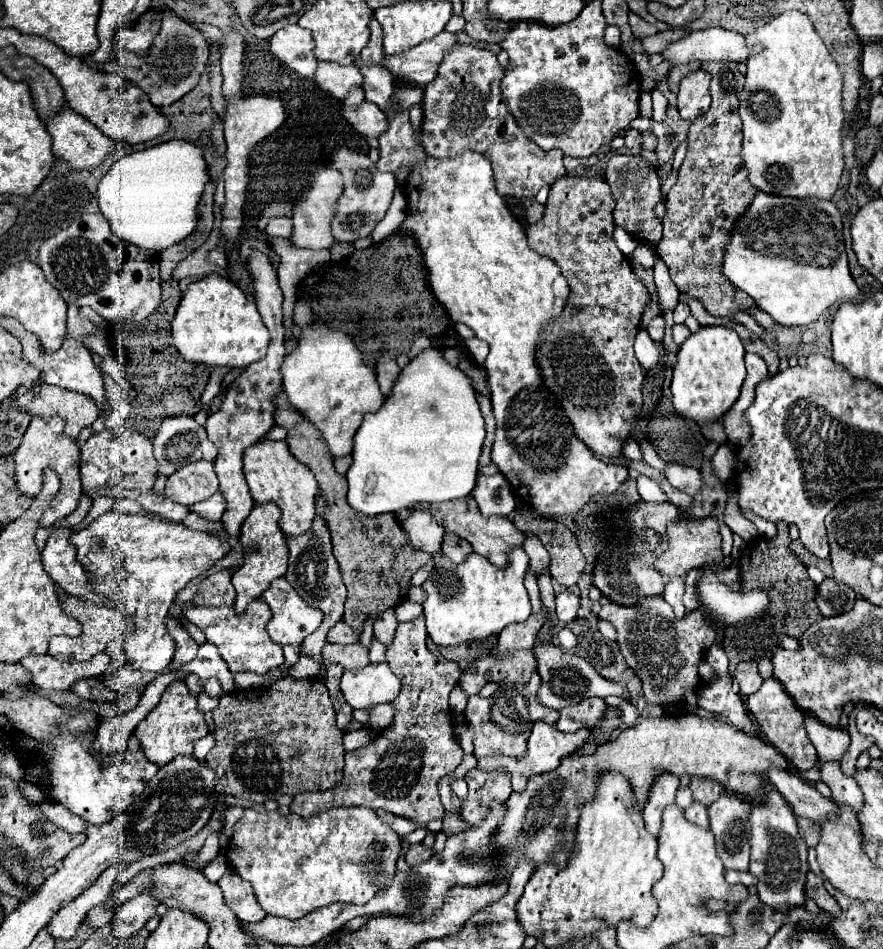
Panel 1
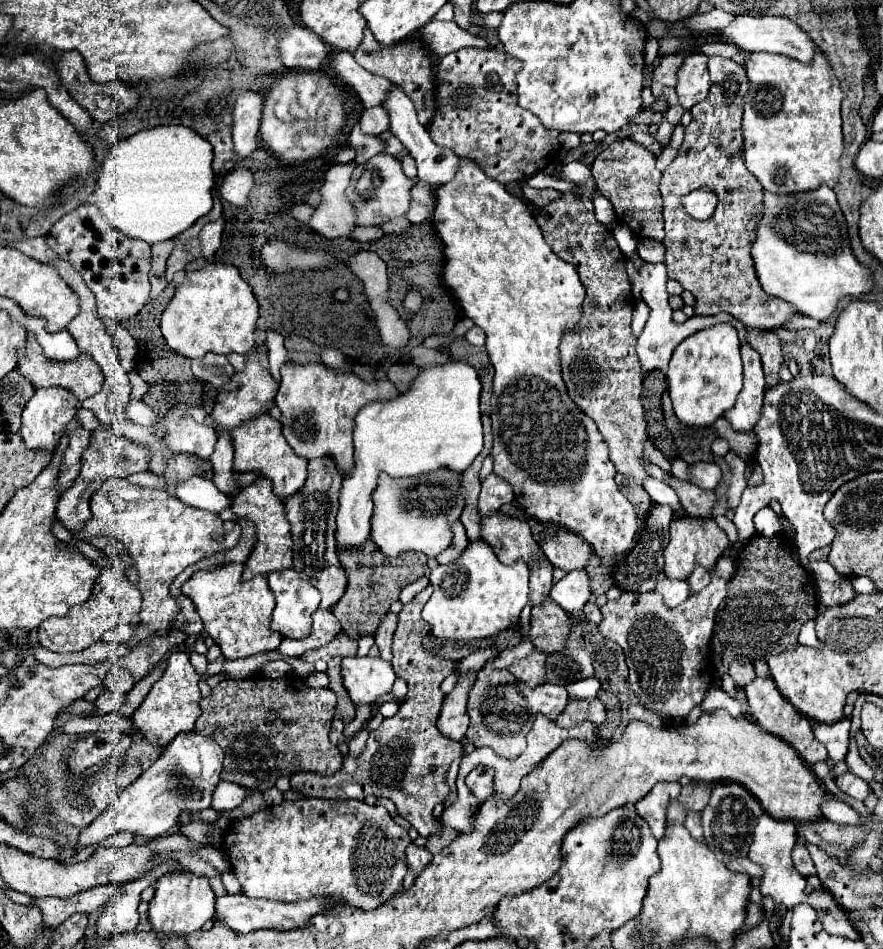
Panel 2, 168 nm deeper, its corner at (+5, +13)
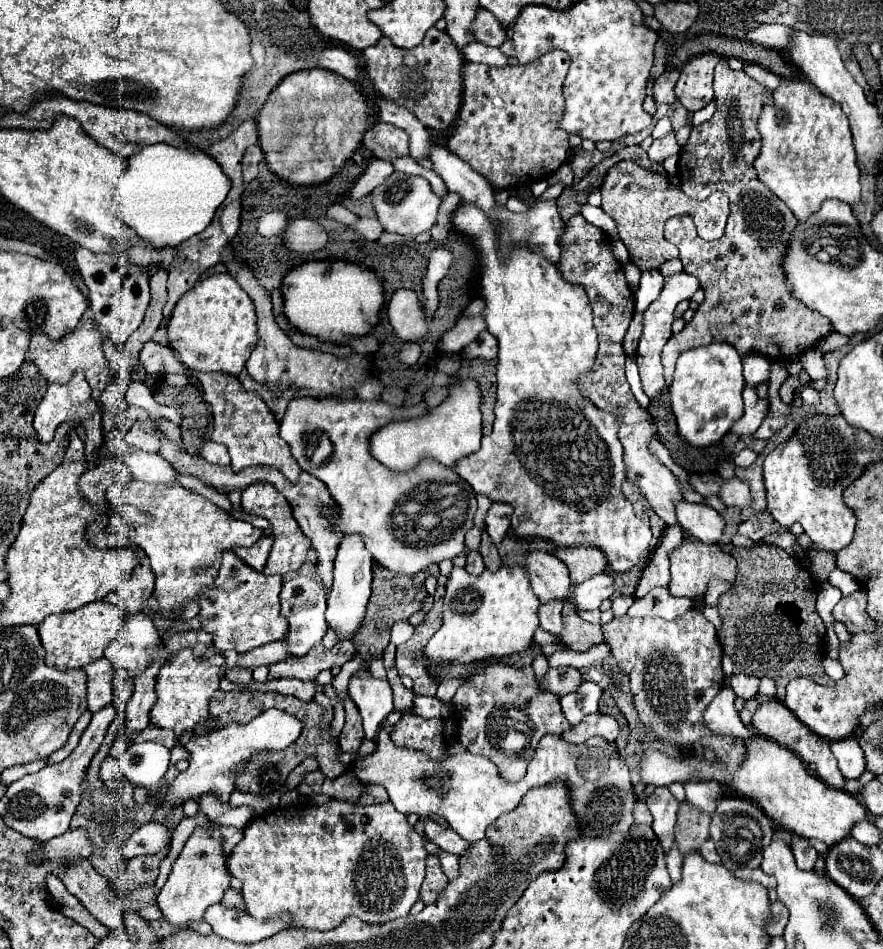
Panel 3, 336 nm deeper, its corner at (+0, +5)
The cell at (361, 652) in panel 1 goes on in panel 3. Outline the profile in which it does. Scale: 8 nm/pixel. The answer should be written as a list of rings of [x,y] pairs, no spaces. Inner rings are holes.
[[[342,640],[336,648],[326,650],[324,646],[314,646],[302,658],[290,658],[288,662],[278,662],[270,666],[270,678],[298,678],[298,680],[314,680],[314,676],[322,670],[330,670],[334,666],[342,666],[356,656],[352,640]]]

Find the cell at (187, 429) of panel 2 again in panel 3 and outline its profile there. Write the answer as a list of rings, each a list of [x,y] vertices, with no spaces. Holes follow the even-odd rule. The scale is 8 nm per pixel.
[[[204,442],[200,446],[200,456],[212,464],[230,464],[230,456],[228,456],[228,450],[222,446],[222,444],[216,444],[216,442]]]

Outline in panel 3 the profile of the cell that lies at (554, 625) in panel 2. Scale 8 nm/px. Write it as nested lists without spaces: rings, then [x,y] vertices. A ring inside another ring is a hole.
[[[570,600],[564,602],[562,608],[562,622],[564,622],[564,630],[560,634],[560,640],[564,642],[566,648],[576,650],[576,652],[586,652],[590,646],[594,644],[602,644],[602,632],[598,624],[588,624],[584,622]]]

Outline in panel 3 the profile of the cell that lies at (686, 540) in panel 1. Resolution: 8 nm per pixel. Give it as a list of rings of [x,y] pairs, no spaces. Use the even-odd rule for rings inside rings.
[[[684,540],[676,550],[672,550],[670,554],[670,572],[672,572],[672,580],[670,580],[670,592],[674,596],[688,596],[688,598],[702,598],[706,592],[706,586],[712,578],[722,578],[726,582],[734,582],[736,580],[736,560],[732,554],[724,552],[724,548],[720,544],[706,544],[706,542],[698,542],[698,540]]]

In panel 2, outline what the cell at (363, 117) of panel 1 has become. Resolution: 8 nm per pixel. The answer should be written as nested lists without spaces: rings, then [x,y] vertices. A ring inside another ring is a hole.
[[[375,106],[375,108],[367,108],[361,114],[361,132],[363,134],[371,134],[371,136],[379,136],[385,130],[389,130],[389,114],[383,106]]]

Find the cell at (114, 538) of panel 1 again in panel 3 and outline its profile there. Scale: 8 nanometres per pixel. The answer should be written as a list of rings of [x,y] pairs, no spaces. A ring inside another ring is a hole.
[[[128,482],[114,484],[106,492],[106,500],[110,506],[136,506],[142,512],[150,514],[148,524],[124,526],[120,510],[114,512],[108,532],[120,532],[136,546],[140,546],[150,558],[152,572],[156,576],[154,596],[160,606],[160,614],[166,620],[192,620],[199,613],[199,606],[194,605],[200,589],[213,586],[216,570],[219,570],[220,560],[224,550],[232,550],[238,546],[254,546],[262,536],[260,528],[244,520],[234,520],[228,512],[214,506],[210,500],[194,494],[182,486],[152,486],[144,482]],[[189,602],[182,614],[174,614],[178,603]]]

